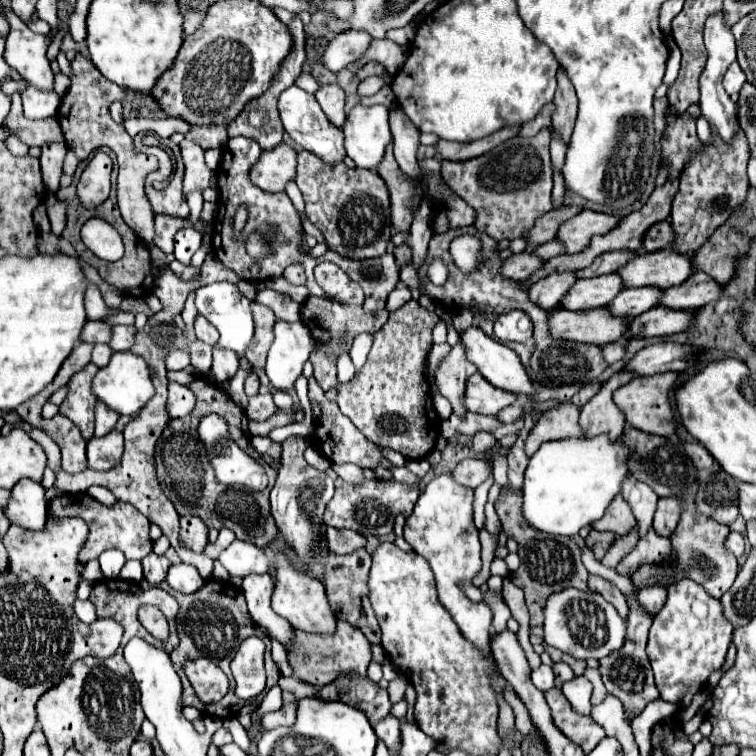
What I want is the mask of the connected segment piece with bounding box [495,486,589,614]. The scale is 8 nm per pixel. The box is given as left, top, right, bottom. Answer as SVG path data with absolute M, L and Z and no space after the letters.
M503 486L501 496L495 502L495 510L499 514L499 520L501 520L501 526L503 526L505 534L515 538L517 544L519 544L521 566L515 572L511 572L509 580L525 592L525 602L527 602L529 614L543 614L545 600L551 594L561 592L561 590L571 588L571 586L577 586L579 590L587 590L589 572L585 570L585 566L581 562L579 544L573 542L569 536L543 534L543 532L537 532L531 526L527 526L527 522L521 514L521 504L523 504L521 490L513 490L509 486Z

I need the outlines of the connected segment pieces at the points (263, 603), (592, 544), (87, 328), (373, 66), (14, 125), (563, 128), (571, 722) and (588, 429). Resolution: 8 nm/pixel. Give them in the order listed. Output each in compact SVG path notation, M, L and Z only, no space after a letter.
M249 574L243 578L241 592L247 600L249 614L251 618L259 624L265 626L273 638L277 638L281 644L291 642L293 638L293 628L285 618L279 618L271 606L271 590L273 590L273 578L269 574Z
M591 530L589 536L585 538L585 544L587 544L587 548L593 550L595 558L601 560L613 540L615 540L615 534L611 534L611 532L597 532L597 530Z
M85 322L83 330L81 330L81 340L83 342L91 342L91 344L97 344L97 342L103 342L107 344L107 338L111 338L111 326L105 324L105 322Z
M369 62L369 64L365 64L359 72L357 72L357 78L359 80L365 80L367 76L373 76L373 74L383 74L383 66L381 64L377 64L377 62Z
M19 92L13 94L11 112L7 114L3 124L13 132L13 136L17 136L27 146L41 146L45 142L63 142L63 132L57 118L45 118L41 122L29 122L27 118L23 118Z
M559 68L559 72L557 72L557 82L559 82L559 86L557 86L557 92L553 98L553 104L555 104L553 128L567 144L571 138L575 118L577 118L577 96L575 96L575 88L571 86L571 80L563 68Z
M551 688L545 694L545 700L547 700L549 708L551 708L553 724L567 738L571 738L573 742L577 742L585 750L585 754L589 754L602 740L598 736L605 736L605 730L601 730L599 724L595 724L591 720L591 716L575 714L575 710L571 710L571 704L563 696L563 692L559 692L559 688Z
M623 372L613 374L601 386L601 390L581 408L579 426L585 434L585 438L593 438L597 434L607 434L611 438L611 442L617 442L621 438L623 428L625 428L625 416L613 404L611 394L619 386L627 384L631 378L633 378L633 374L627 374L627 372L625 374Z

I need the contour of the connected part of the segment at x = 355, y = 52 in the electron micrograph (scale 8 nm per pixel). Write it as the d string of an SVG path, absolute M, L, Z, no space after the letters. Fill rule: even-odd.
M343 32L337 34L333 40L327 42L323 54L321 54L321 64L331 70L331 72L339 72L343 70L349 62L357 60L369 46L371 36L363 34L363 32Z

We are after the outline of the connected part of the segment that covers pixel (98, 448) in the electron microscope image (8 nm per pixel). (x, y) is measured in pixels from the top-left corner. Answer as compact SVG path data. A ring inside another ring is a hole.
M111 430L101 438L91 438L87 442L87 468L91 470L111 470L119 464L123 454L123 434Z

